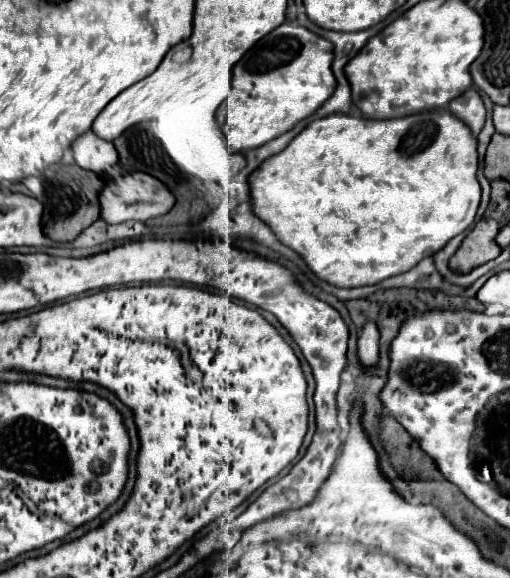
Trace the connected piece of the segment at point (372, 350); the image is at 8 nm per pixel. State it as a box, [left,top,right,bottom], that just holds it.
[358,322,378,364]

